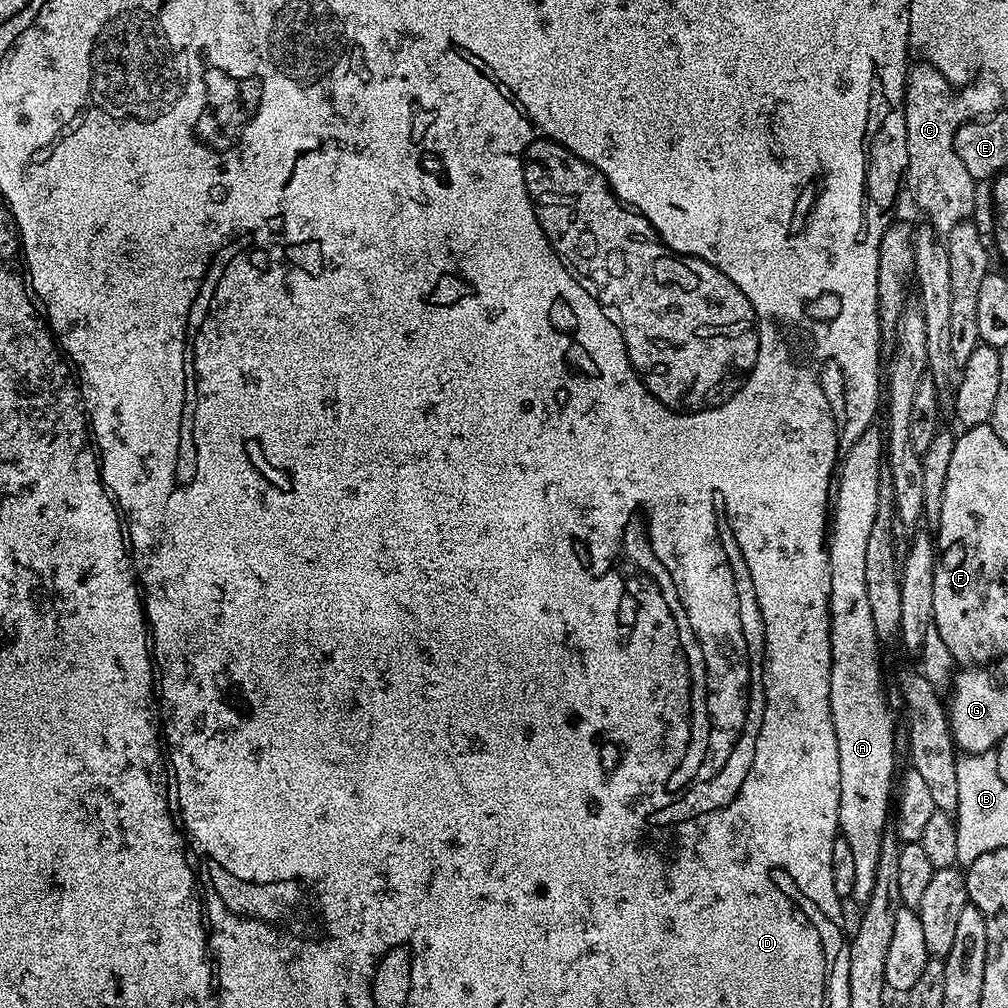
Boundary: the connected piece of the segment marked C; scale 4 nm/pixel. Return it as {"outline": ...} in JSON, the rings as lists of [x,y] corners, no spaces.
{"outline":[[[927,62],[913,63],[906,77],[904,86],[904,117],[906,118],[906,154],[908,155],[908,170],[906,173],[906,188],[912,191],[918,207],[924,211],[923,219],[931,224],[937,232],[946,234],[954,230],[954,226],[965,223],[974,210],[974,186],[976,179],[962,166],[962,158],[954,150],[954,134],[963,124],[972,120],[982,120],[985,116],[992,116],[1005,107],[1006,94],[1000,89],[995,79],[973,79],[971,82],[953,87],[948,83],[933,64]]]}

